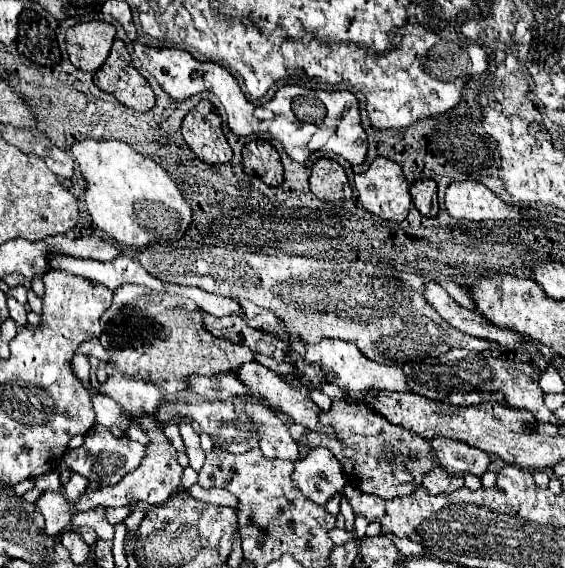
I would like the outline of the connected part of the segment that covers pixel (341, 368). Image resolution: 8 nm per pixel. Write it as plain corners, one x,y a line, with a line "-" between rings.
322,340
318,344
308,346
306,344
306,354
304,360
310,364
318,364
324,370
330,370
336,374
336,384
342,390
370,390
370,388
386,388
386,390
410,390
406,384
406,376
400,366
384,366
378,362
370,362
364,358
356,346
350,342
340,342
340,340

